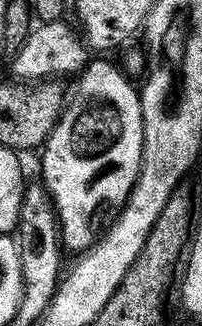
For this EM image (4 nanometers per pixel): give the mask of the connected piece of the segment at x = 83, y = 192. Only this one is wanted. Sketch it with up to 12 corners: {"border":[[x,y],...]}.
{"border":[[88,60],[41,149],[68,250],[123,210],[141,167],[139,89]]}

